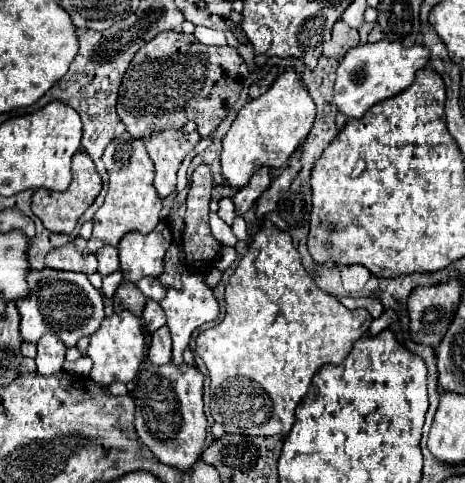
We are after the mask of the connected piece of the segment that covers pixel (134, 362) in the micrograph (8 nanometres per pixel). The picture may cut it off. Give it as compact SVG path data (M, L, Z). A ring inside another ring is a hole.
M123 310L119 314L113 314L105 318L101 328L91 336L91 344L87 348L87 356L93 360L91 380L101 384L113 384L113 382L131 382L141 368L141 362L145 358L145 340L143 340L143 320L135 316L131 310Z

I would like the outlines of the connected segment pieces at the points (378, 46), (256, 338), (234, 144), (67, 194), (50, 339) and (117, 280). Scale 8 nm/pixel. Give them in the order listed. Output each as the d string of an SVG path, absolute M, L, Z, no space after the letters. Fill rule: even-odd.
M375 42L375 44L363 44L353 50L349 50L337 68L337 80L335 80L335 104L341 114L347 118L361 118L373 104L391 98L405 90L409 84L413 84L415 72L423 66L427 66L429 50L423 46L411 46L403 48L395 42Z
M265 220L261 224L255 240L253 240L253 244L249 246L249 252L241 258L241 262L237 264L233 276L229 278L229 284L227 284L227 290L225 290L225 302L227 302L225 318L217 326L199 332L199 336L195 338L195 342L197 342L197 354L203 358L207 370L209 370L209 378L211 378L211 386L209 386L211 388L211 416L229 434L247 434L247 436L275 436L275 434L281 434L281 436L287 436L289 430L293 428L293 422L295 422L295 408L305 398L305 394L307 394L307 390L311 386L311 380L313 380L315 372L321 366L325 366L325 364L341 364L349 356L355 340L363 338L367 334L371 322L373 322L371 314L365 308L349 310L335 296L323 292L315 284L315 280L307 274L307 270L303 268L301 256L299 256L297 248L291 244L291 236L285 234L285 232L281 232L279 228L275 228L269 220Z
M293 70L281 74L271 88L255 100L249 100L233 120L229 132L223 138L221 152L221 174L227 186L243 188L251 176L267 166L283 166L291 154L303 144L315 122L315 104Z
M77 152L73 156L73 182L71 182L71 186L63 192L53 192L53 190L47 190L47 188L35 190L31 210L43 222L43 226L47 230L71 234L77 220L81 218L81 214L93 204L93 200L97 198L99 192L101 192L101 178L99 178L99 174L93 166L93 160L85 152Z
M45 334L39 342L37 342L37 372L41 376L51 376L55 372L63 370L63 362L65 362L65 344L55 336L55 334Z
M121 270L105 276L105 278L103 278L103 288L101 288L101 292L103 292L107 298L111 298L111 296L115 294L117 286L121 284L121 280L123 280L123 272L121 272Z

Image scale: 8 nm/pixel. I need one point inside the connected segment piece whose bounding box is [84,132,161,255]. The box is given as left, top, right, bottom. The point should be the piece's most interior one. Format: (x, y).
(132, 203)

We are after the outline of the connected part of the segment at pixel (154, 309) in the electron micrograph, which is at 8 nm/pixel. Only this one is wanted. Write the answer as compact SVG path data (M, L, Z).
M147 300L147 306L143 310L143 320L145 320L145 326L149 332L155 332L161 326L165 326L165 314L163 314L163 308L159 306L159 302Z

